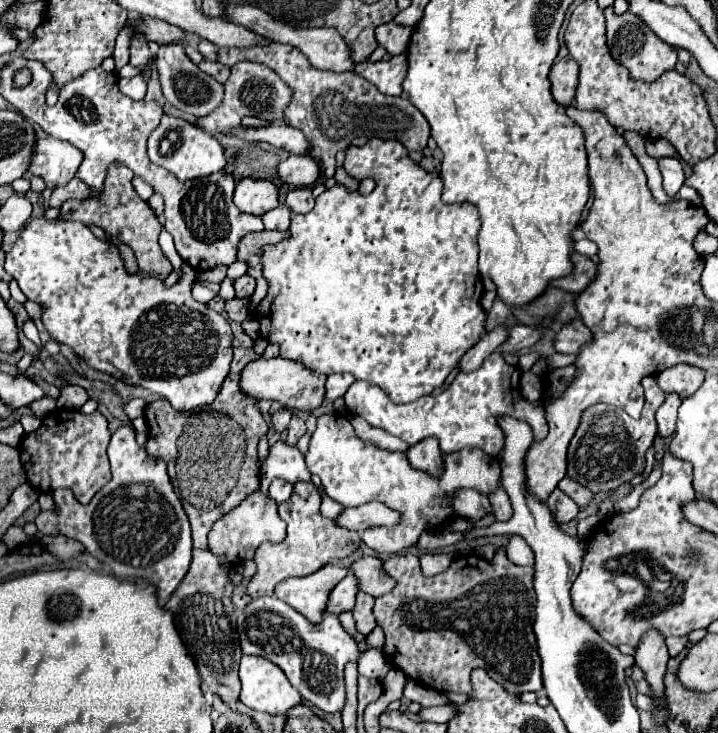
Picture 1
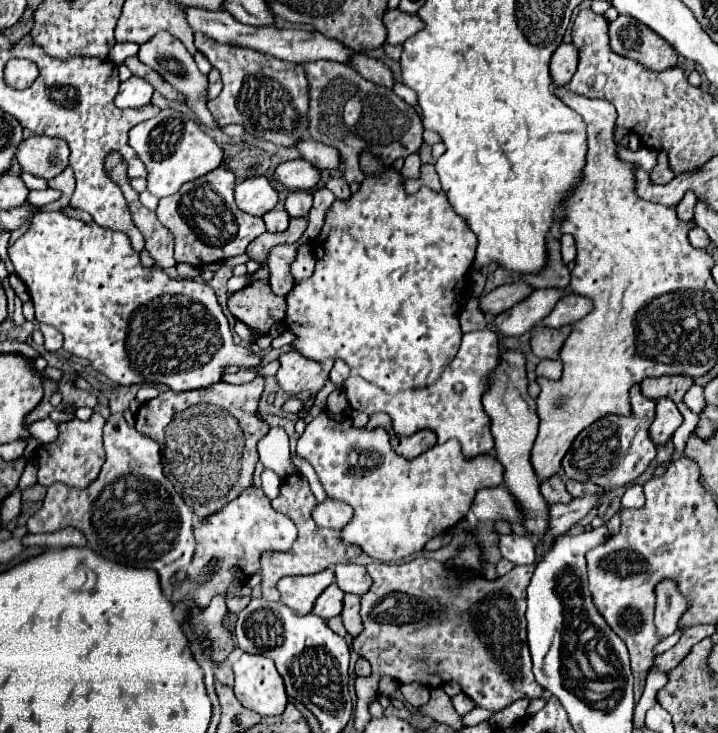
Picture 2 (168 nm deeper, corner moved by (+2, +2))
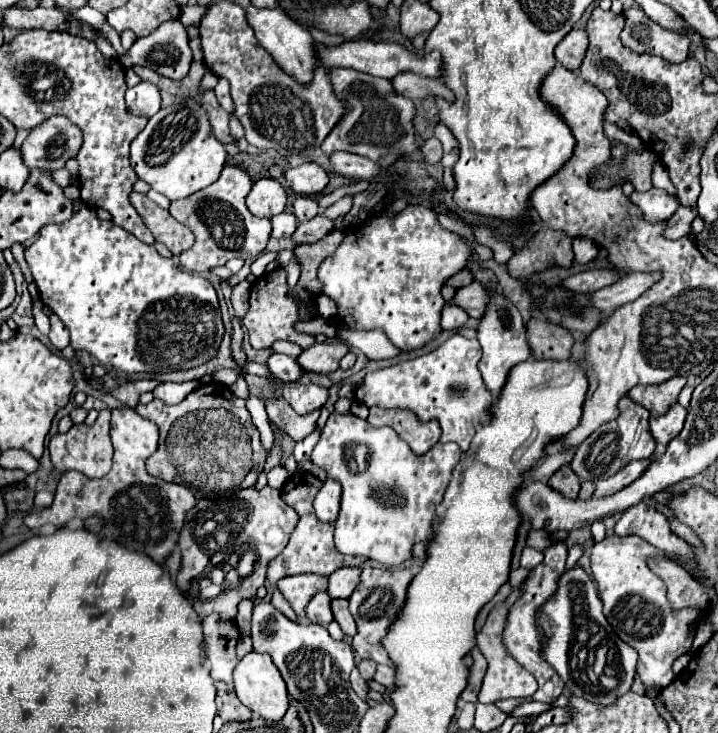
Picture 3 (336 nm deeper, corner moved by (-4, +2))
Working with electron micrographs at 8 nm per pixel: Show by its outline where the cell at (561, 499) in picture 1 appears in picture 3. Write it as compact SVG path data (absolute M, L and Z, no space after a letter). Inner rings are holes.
M562 466L558 472L554 472L548 480L548 486L556 492L560 492L562 496L574 500L578 496L580 490L580 478L570 470L570 466Z

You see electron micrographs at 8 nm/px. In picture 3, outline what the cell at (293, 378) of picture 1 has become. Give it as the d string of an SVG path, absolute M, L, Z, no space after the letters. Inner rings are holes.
M314 344L298 356L298 364L308 374L332 374L338 370L342 356L348 352L344 344Z

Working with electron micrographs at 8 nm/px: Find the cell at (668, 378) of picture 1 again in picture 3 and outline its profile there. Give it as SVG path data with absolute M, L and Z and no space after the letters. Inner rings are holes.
M670 378L658 386L634 386L630 398L650 410L650 414L662 414L670 404L678 402L678 394L686 386L686 378Z

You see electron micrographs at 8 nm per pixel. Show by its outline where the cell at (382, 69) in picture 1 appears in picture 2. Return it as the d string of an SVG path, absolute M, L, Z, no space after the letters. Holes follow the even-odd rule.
M398 82L396 86L394 86L394 92L406 102L406 104L410 104L410 106L418 106L418 100L416 100L416 94L408 88L408 86L404 86L402 82Z

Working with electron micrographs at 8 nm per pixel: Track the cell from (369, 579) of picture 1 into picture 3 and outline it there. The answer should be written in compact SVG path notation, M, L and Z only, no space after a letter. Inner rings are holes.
M342 566L336 572L332 572L328 576L328 580L330 580L328 594L332 598L350 598L350 594L360 584L360 572L362 572L362 568L348 568L348 566Z

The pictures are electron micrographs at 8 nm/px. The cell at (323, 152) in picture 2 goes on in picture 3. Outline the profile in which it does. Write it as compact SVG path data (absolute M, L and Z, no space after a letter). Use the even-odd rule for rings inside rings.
M334 152L334 154L330 154L328 160L330 160L334 172L338 172L342 176L350 176L354 180L370 180L370 178L376 178L378 174L382 174L380 166L376 166L372 160L358 156L358 154Z

